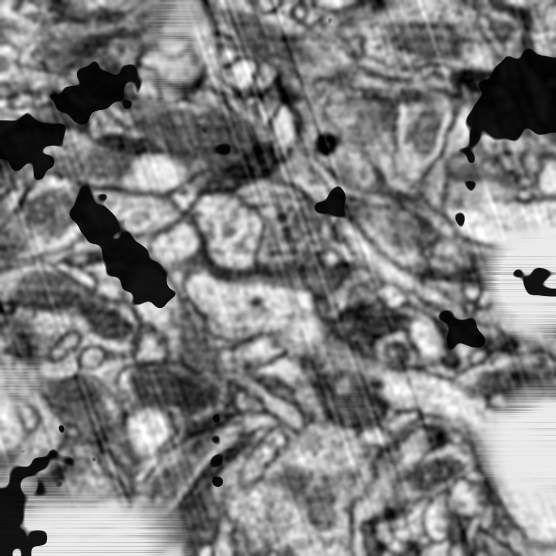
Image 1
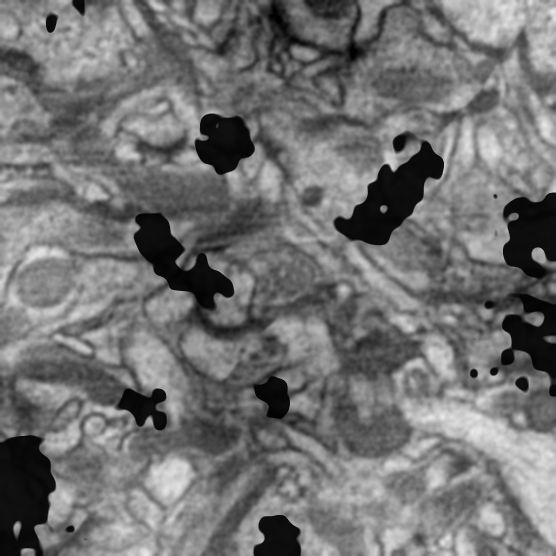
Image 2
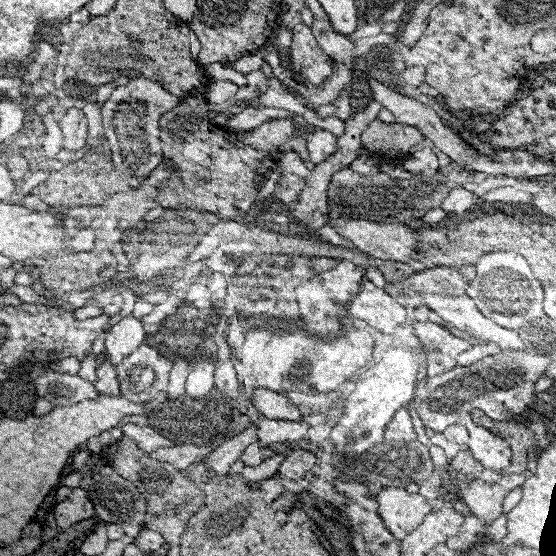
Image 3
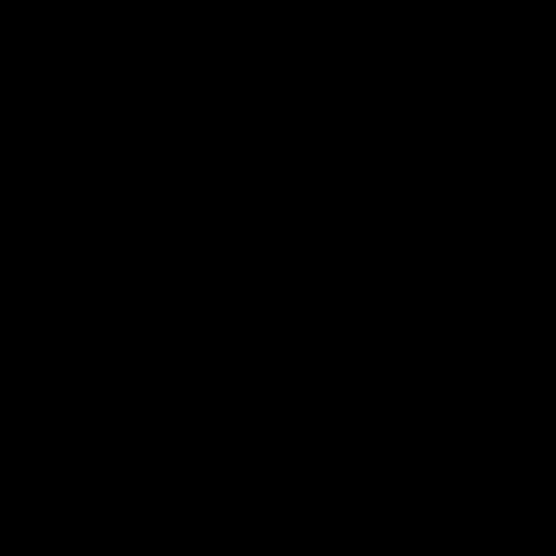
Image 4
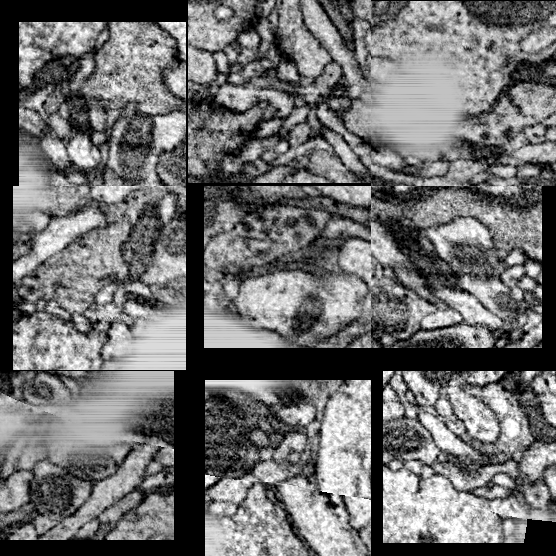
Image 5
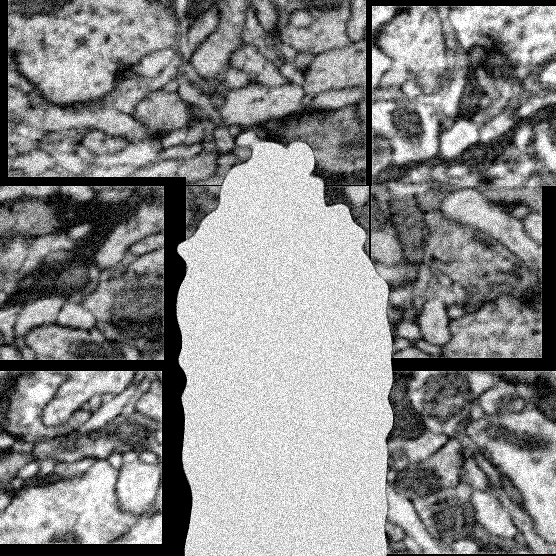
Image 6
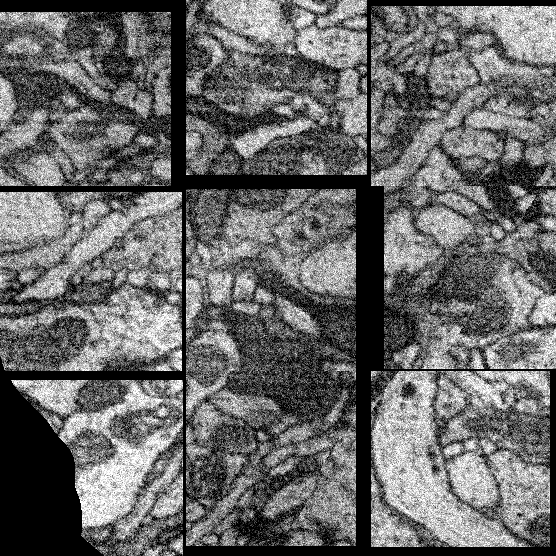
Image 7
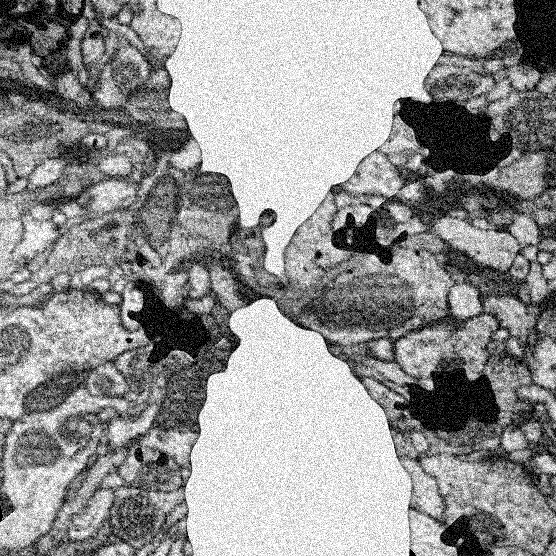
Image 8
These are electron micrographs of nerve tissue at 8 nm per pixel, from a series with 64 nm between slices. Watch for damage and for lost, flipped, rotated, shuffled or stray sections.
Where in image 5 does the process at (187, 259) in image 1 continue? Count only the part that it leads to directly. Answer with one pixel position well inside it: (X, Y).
(356, 257)

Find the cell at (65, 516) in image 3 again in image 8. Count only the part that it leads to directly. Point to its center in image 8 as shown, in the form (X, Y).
(94, 514)

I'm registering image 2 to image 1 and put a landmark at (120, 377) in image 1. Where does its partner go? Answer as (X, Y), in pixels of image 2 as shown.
(123, 443)

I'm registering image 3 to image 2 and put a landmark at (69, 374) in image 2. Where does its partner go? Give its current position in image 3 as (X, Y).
(480, 384)

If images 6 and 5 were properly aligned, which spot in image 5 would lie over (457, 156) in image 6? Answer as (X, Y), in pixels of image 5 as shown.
(85, 164)

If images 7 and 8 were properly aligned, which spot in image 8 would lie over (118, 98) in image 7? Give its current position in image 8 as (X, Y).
(61, 97)

